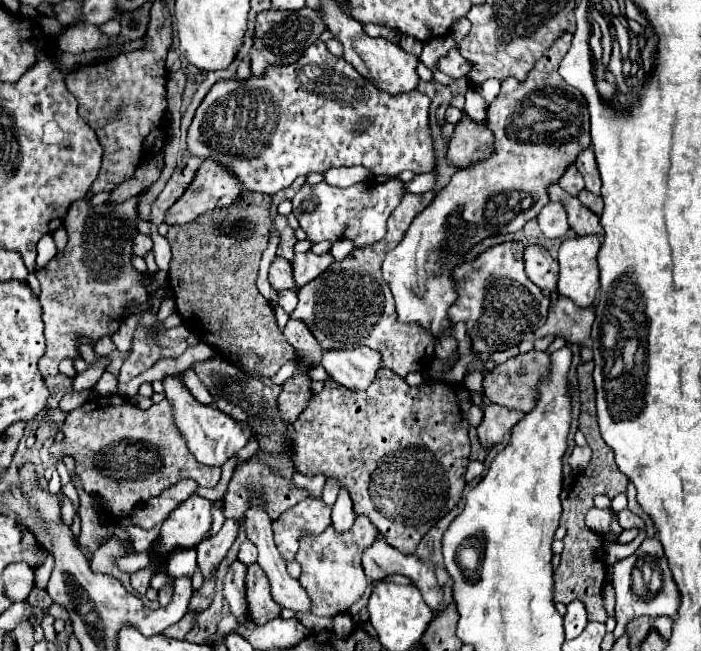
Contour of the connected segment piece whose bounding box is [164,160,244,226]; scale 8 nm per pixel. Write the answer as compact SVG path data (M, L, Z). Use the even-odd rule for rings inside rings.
M206 160L200 166L200 172L196 174L196 180L188 186L188 192L184 192L184 196L168 210L168 216L166 216L164 222L170 224L170 226L174 226L174 224L188 224L196 216L200 216L200 214L204 214L208 210L232 206L232 204L236 204L240 200L242 190L244 190L242 184L238 182L238 178L228 168L218 164L216 160Z

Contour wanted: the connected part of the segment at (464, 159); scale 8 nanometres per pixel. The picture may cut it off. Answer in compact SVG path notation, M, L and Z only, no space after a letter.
M468 114L454 126L454 136L448 146L448 162L462 170L472 168L478 160L486 160L494 150L494 140L484 142L482 136L494 136L488 128L488 122L474 122Z

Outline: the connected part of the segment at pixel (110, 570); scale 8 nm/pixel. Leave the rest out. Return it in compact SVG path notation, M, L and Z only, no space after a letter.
M112 538L110 542L102 544L94 554L92 554L92 570L96 573L109 574L117 578L126 590L130 593L135 593L135 590L130 586L130 576L120 572L116 566L114 566L114 558L116 556L126 556L126 550L120 548L120 544L116 544L116 538Z

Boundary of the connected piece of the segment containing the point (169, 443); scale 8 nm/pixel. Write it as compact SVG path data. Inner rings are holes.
M118 394L102 396L68 412L62 432L64 438L54 440L50 454L58 460L64 456L74 458L74 472L84 492L102 498L114 520L130 518L140 502L160 496L180 480L190 478L202 488L214 488L220 480L220 468L204 468L188 450L166 398L148 410L140 410ZM98 454L102 458L96 458Z

